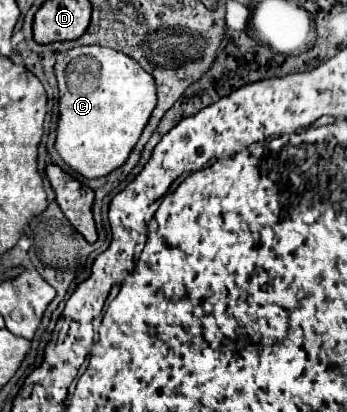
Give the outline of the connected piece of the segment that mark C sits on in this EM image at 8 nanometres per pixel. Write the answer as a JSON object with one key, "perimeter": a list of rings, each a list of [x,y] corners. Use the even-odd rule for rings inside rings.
{"perimeter":[[[79,46],[69,52],[65,62],[55,66],[55,76],[59,84],[59,126],[55,148],[63,162],[83,178],[101,178],[123,166],[157,104],[155,82],[151,74],[147,74],[139,62],[125,56],[123,52],[101,46]]]}

